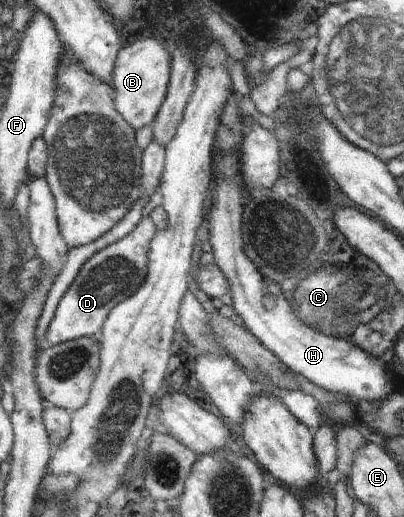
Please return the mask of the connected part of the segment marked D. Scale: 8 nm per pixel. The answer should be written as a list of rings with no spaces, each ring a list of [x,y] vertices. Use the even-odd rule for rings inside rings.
[[[149,216],[143,217],[130,233],[96,252],[82,264],[58,302],[55,315],[47,328],[53,345],[91,337],[99,332],[110,310],[137,292],[148,273],[148,250],[156,229]]]

